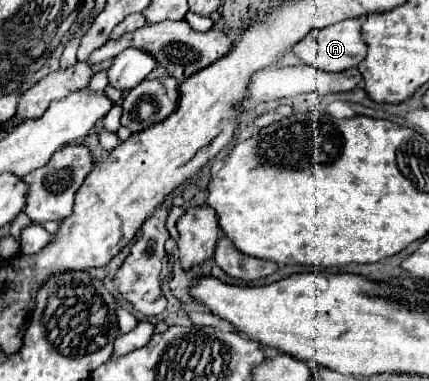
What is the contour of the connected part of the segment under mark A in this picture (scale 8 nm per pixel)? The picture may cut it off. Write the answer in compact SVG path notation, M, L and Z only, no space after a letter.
M358 18L354 20L344 20L338 22L334 26L322 28L322 30L314 30L308 36L304 36L304 40L296 42L292 46L292 52L308 66L324 70L324 72L340 72L340 70L348 70L360 64L360 60L364 60L366 56L366 44L362 40L362 32L360 32L362 22Z

